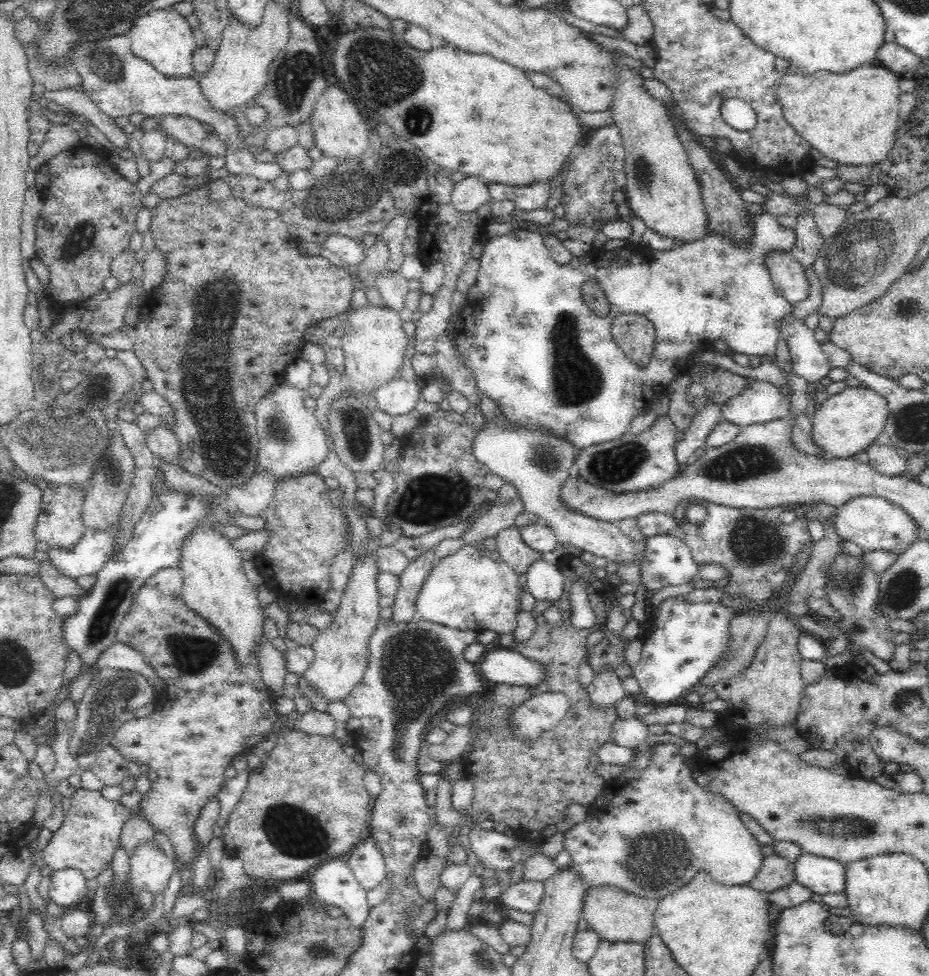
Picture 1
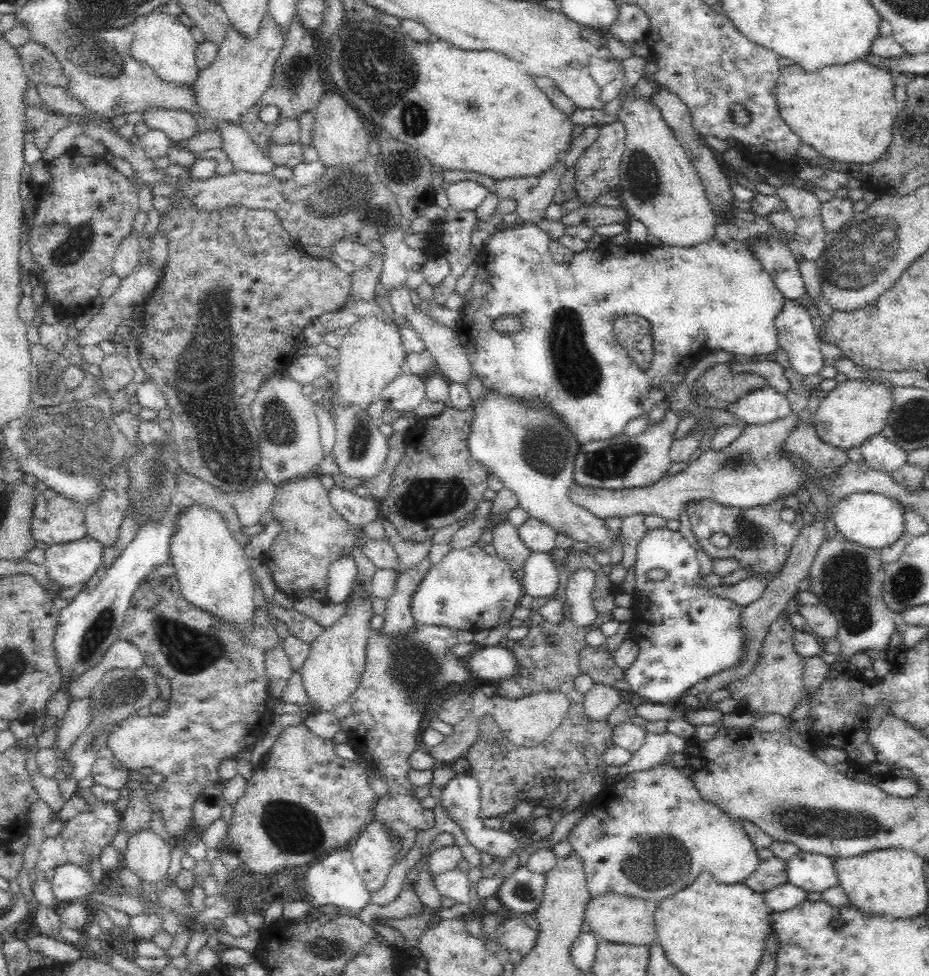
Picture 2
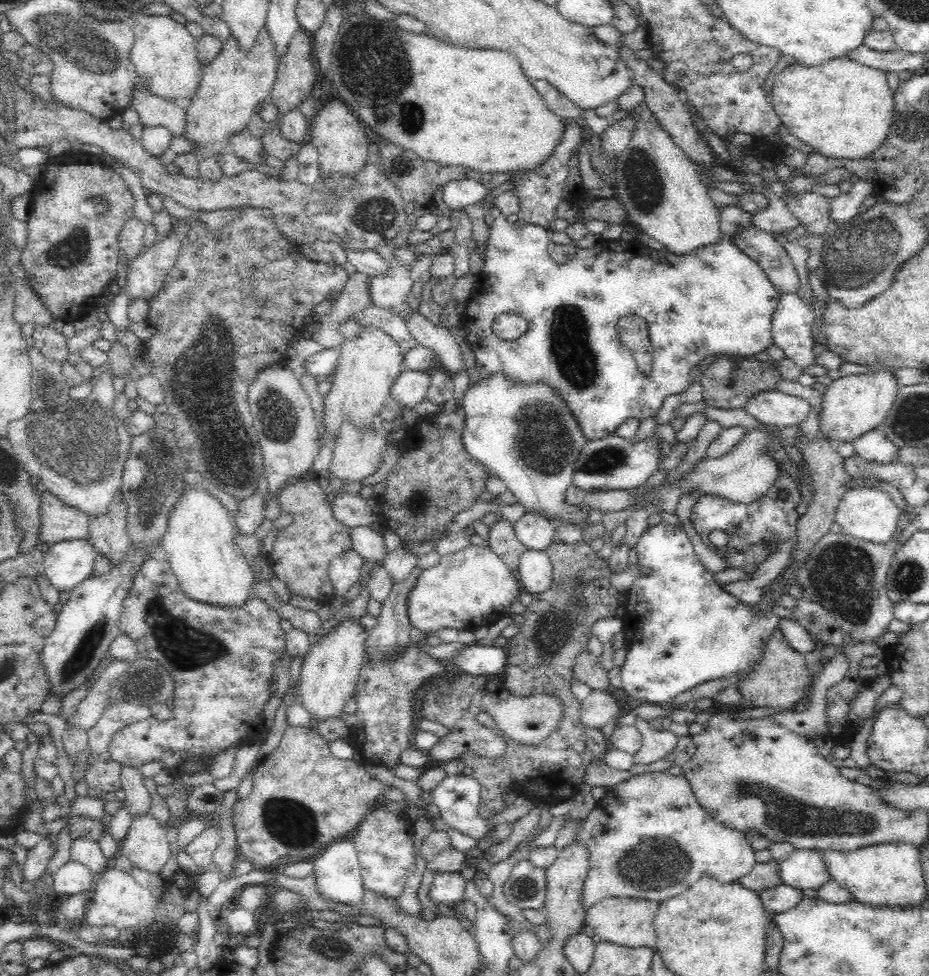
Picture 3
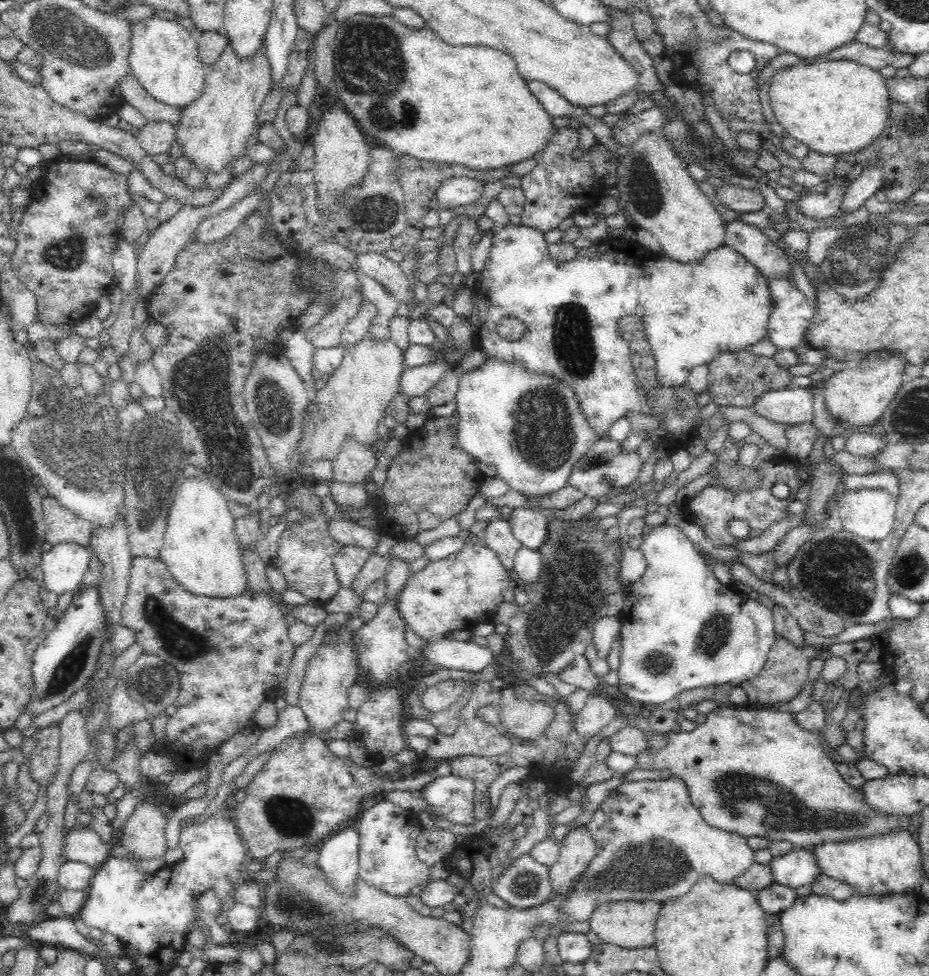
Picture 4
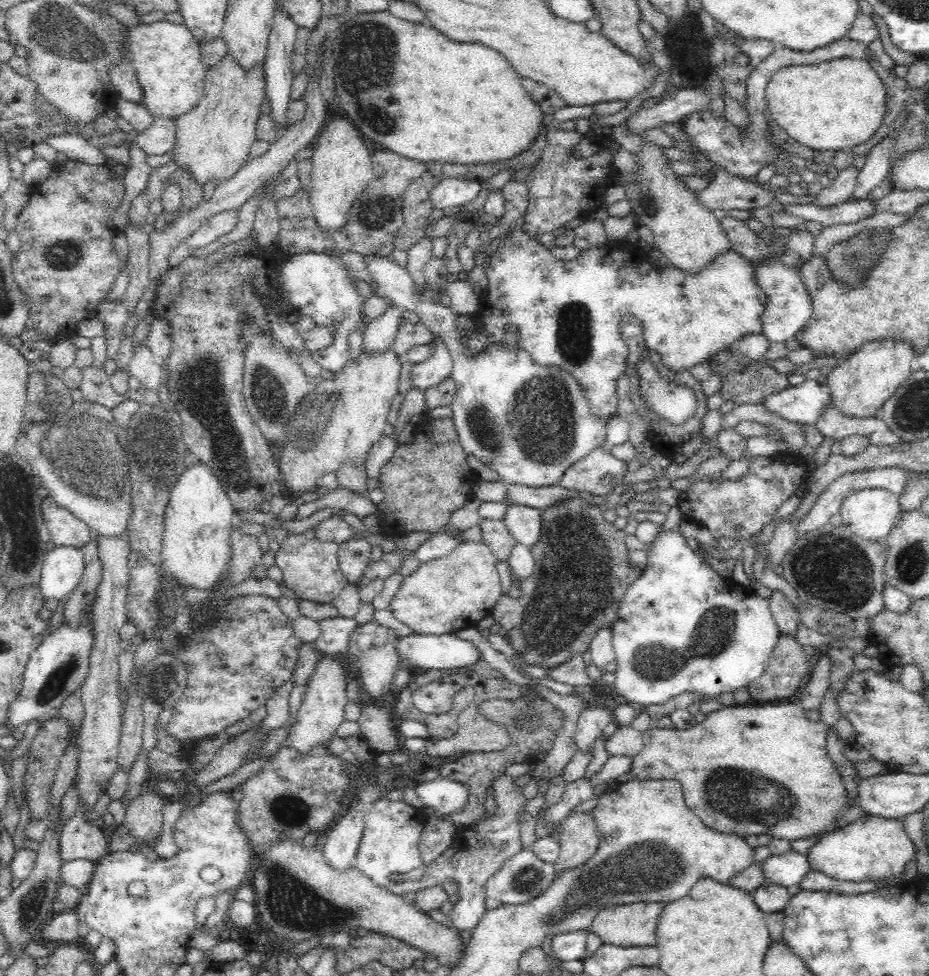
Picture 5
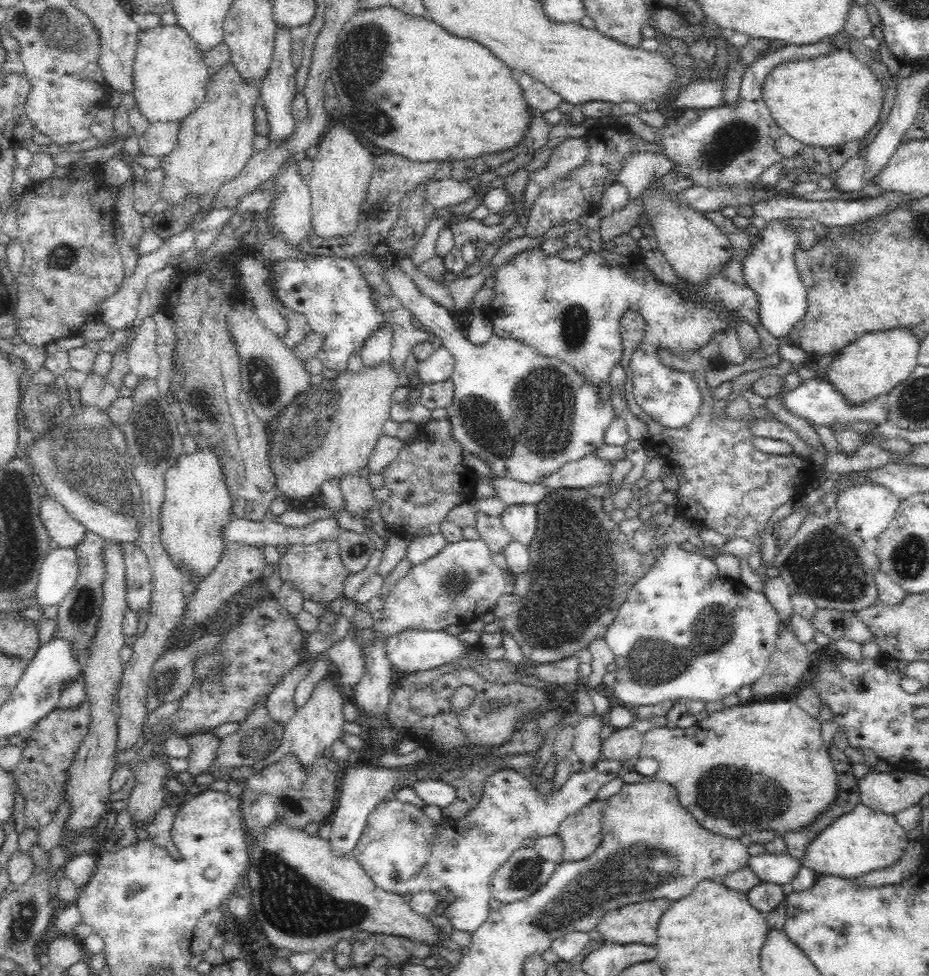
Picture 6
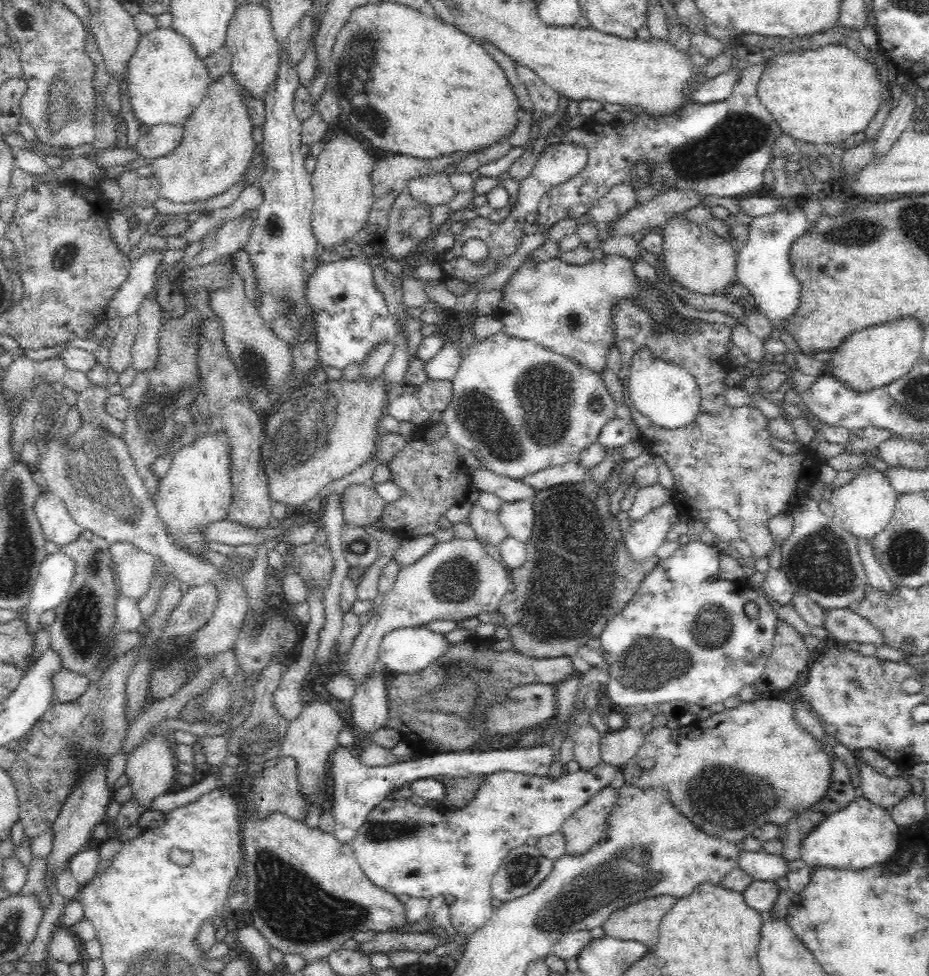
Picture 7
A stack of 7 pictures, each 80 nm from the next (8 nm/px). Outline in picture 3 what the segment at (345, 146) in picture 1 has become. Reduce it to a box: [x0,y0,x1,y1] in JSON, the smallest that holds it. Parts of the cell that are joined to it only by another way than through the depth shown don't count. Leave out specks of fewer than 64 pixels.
[307,100,370,180]

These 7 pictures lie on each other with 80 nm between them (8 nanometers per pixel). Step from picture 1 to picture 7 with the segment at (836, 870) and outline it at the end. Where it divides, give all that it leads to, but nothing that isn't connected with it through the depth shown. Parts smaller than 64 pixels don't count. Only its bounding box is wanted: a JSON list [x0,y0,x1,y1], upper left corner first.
[736,850,788,881]

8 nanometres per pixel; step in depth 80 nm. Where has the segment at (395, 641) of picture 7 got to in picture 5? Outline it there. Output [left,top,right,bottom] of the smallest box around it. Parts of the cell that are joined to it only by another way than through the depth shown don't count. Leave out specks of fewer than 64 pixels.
[396,633,480,670]

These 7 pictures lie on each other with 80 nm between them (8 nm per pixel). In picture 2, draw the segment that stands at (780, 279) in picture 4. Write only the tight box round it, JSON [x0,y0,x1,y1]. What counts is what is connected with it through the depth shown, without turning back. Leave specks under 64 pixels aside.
[774,298,824,376]

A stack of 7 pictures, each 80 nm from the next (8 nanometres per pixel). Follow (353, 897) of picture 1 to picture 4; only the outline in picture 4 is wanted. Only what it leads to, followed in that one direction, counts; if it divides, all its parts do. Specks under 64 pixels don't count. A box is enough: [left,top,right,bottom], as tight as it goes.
[317,822,359,892]

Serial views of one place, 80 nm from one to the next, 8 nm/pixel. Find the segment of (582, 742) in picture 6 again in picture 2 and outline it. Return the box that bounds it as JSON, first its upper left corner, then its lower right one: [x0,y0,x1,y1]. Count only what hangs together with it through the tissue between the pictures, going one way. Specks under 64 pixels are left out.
[583,685,622,721]

